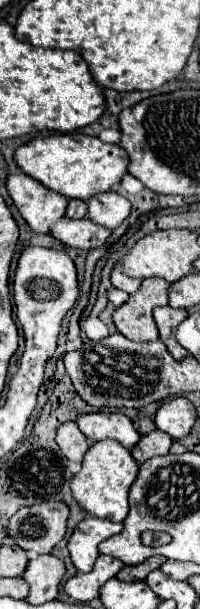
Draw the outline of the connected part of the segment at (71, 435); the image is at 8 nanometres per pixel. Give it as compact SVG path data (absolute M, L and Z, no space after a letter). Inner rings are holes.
M67 421L63 425L59 425L57 429L57 437L55 443L59 445L59 449L63 451L63 455L75 463L81 463L85 451L89 449L89 441L85 439L85 435L79 431L75 421Z

